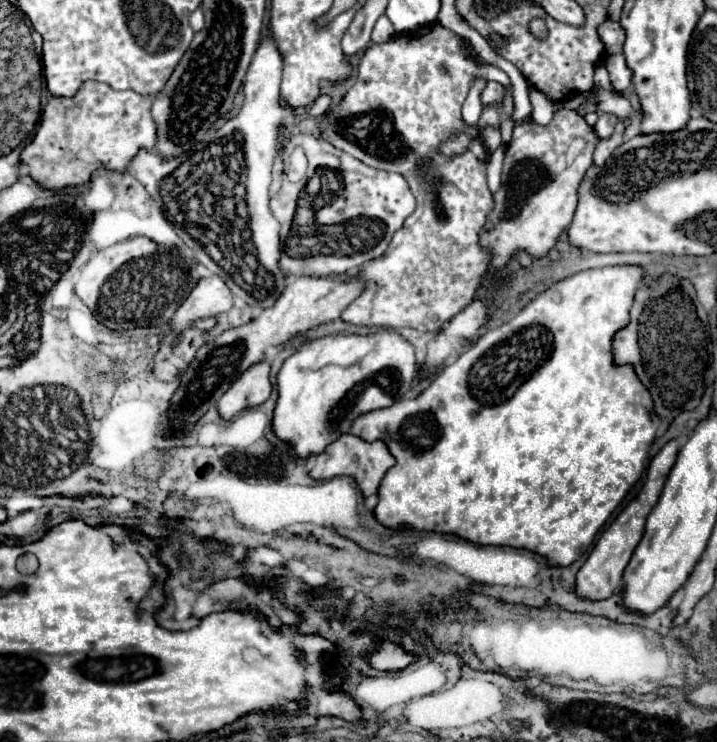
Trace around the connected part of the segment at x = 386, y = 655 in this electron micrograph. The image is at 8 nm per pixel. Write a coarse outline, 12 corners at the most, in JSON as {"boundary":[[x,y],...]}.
{"boundary":[[382,642],[368,656],[376,670],[406,668],[410,656],[398,644]]}

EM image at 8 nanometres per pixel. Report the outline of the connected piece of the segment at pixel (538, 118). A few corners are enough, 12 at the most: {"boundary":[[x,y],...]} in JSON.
{"boundary":[[528,88],[532,104],[532,120],[548,124],[554,116],[554,108],[542,92]]}

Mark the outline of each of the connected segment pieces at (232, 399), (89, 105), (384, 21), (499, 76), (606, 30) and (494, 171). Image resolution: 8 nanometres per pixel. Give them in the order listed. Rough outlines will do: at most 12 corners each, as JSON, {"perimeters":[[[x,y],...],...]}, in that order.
{"perimeters":[[[268,360],[248,368],[218,400],[232,420],[270,398]],[[48,96],[20,164],[44,190],[156,146],[152,96]],[[388,16],[376,20],[372,42],[382,44],[394,36]],[[492,64],[482,68],[486,80],[504,88],[511,86],[508,75]],[[614,20],[598,28],[606,54],[622,52],[626,34]],[[504,146],[488,156],[488,188],[498,190]]]}

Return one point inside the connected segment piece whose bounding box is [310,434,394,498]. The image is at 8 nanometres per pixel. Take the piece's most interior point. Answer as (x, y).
(367, 463)

